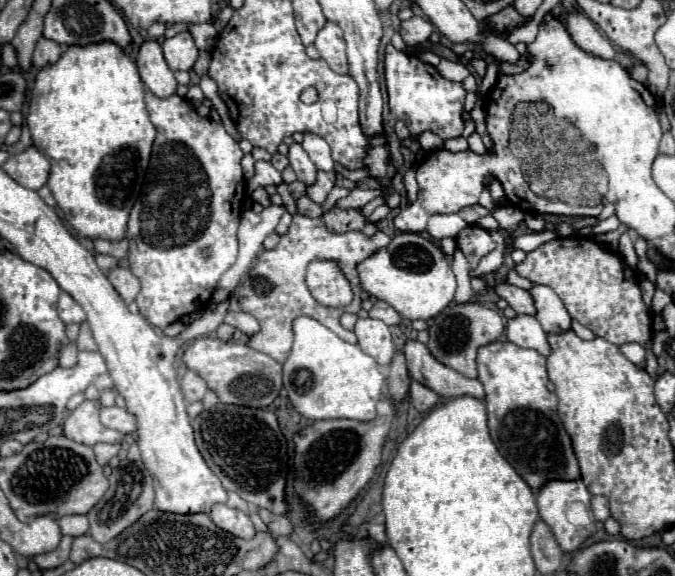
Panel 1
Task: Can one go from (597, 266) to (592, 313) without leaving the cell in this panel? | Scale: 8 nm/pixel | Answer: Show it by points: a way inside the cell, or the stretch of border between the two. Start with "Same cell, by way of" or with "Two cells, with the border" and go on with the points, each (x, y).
Same cell, by way of (593, 290)

